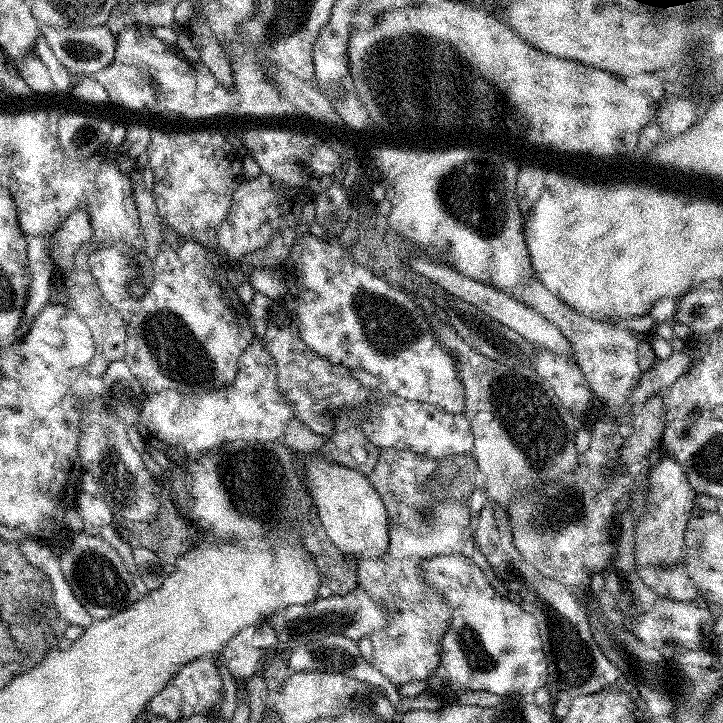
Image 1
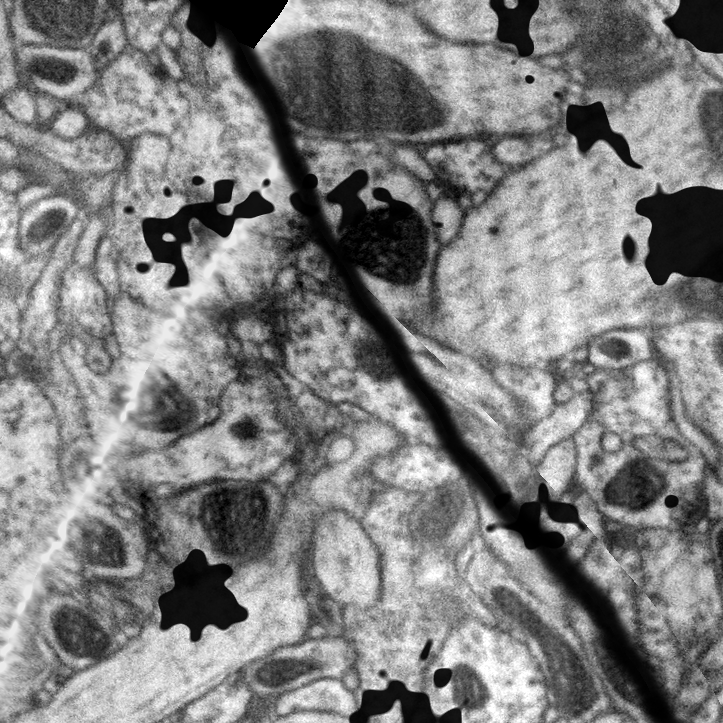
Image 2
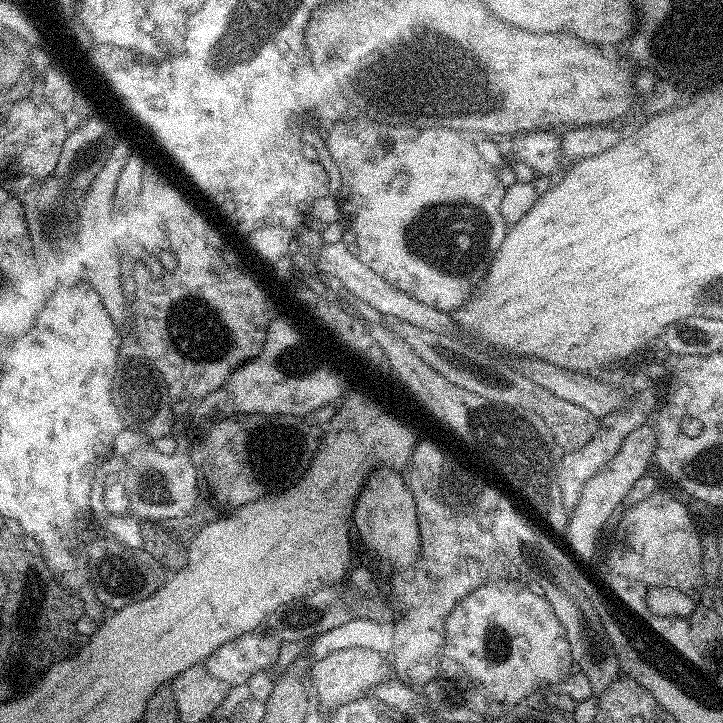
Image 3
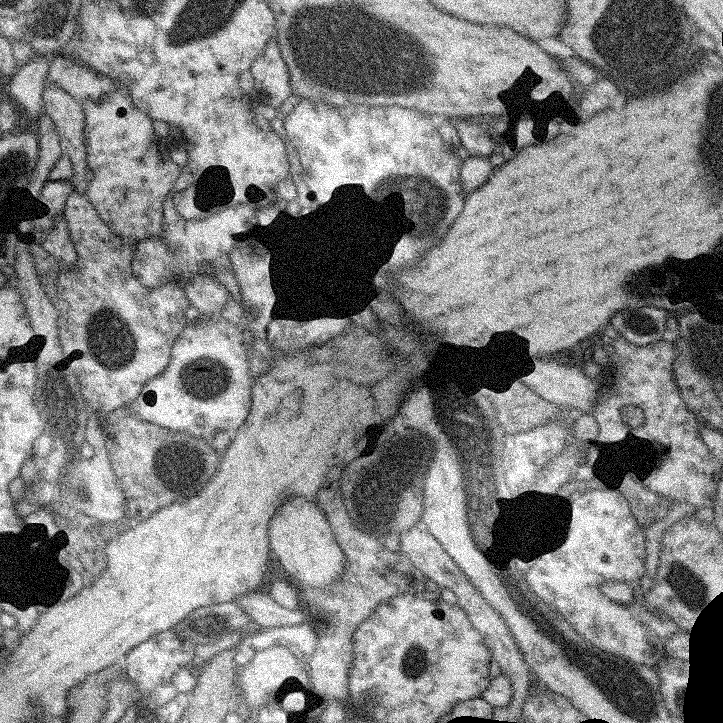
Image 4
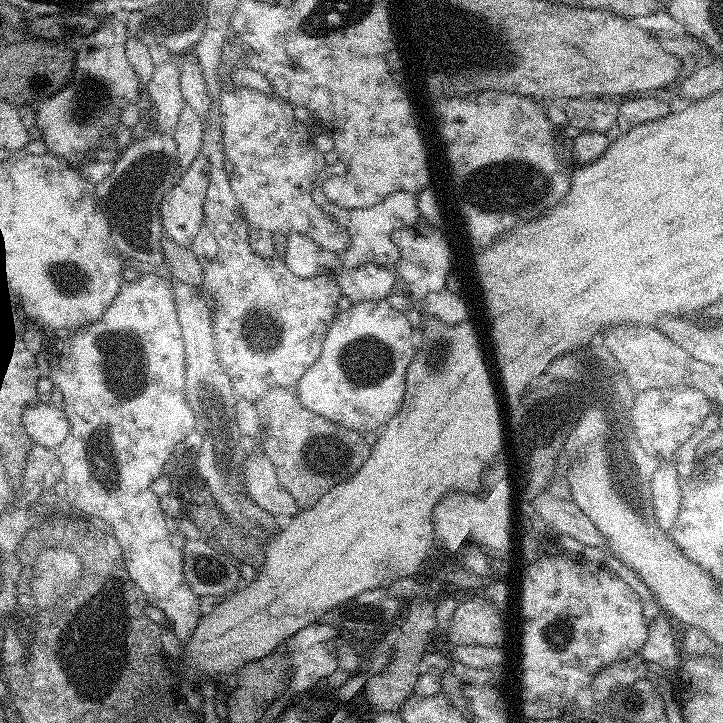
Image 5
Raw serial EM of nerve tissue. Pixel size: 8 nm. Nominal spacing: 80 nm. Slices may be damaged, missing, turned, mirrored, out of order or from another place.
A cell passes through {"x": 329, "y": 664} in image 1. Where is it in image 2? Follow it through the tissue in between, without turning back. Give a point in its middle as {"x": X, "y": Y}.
{"x": 326, "y": 695}

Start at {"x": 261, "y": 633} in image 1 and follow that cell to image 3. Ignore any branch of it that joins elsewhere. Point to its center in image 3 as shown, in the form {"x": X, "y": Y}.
{"x": 236, "y": 662}

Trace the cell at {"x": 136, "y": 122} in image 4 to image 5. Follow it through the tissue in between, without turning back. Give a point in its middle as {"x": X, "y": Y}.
{"x": 274, "y": 162}

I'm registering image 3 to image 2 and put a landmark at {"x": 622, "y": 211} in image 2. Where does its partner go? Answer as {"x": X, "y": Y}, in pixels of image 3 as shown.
{"x": 700, "y": 200}

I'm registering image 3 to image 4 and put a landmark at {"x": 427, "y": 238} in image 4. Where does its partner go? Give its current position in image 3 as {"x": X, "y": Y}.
{"x": 463, "y": 267}

